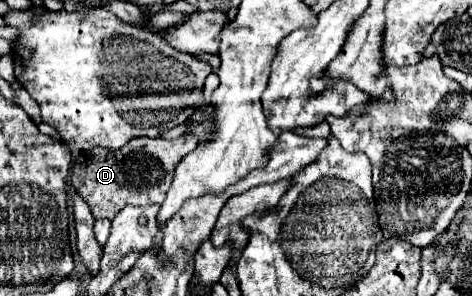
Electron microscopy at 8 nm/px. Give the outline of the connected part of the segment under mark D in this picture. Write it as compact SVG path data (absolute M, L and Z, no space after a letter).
M183 134L175 140L163 138L135 138L127 142L119 150L107 148L91 148L87 152L75 154L73 160L73 188L77 194L89 204L91 214L95 218L109 218L117 216L125 206L149 206L149 204L163 204L167 190L171 188L171 180L175 174L175 166L179 158L187 152L197 148L195 134Z

